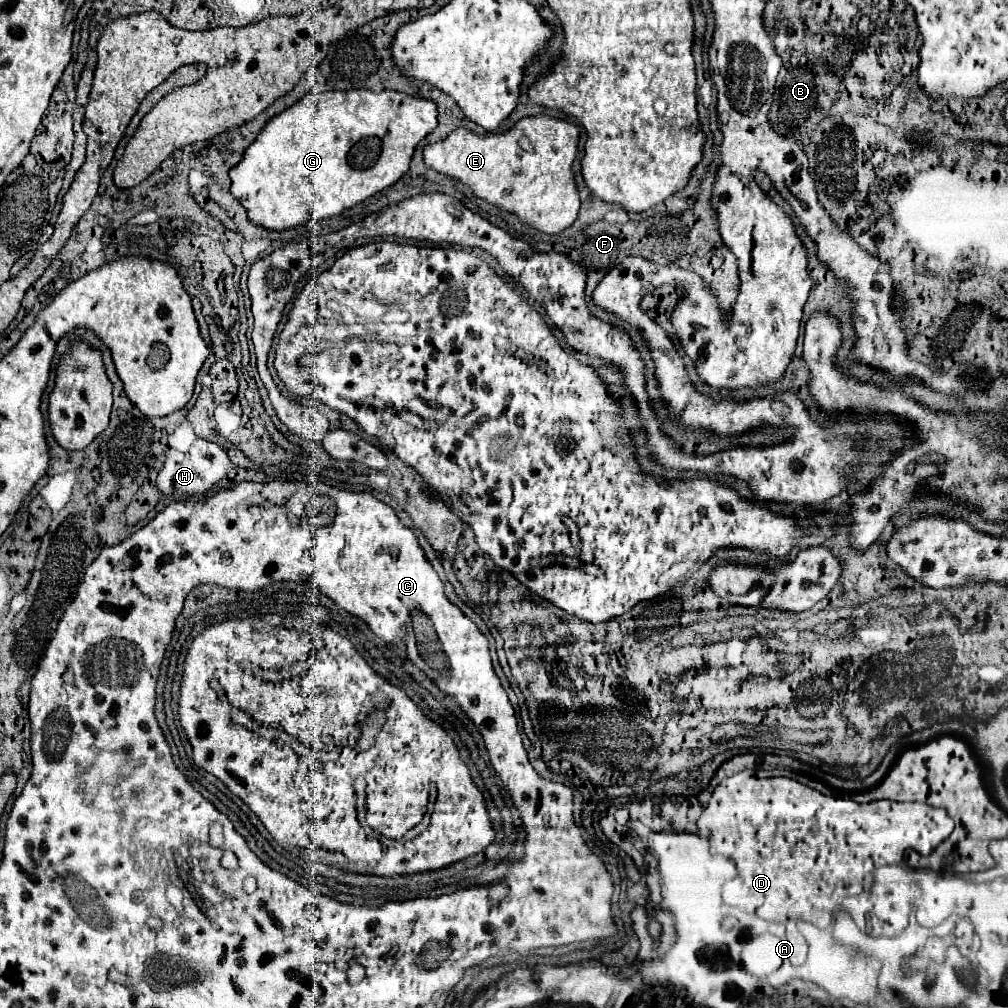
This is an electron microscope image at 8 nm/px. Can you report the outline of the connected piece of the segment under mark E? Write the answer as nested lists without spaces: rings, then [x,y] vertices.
[[[549,115],[523,117],[505,133],[477,135],[467,129],[427,145],[423,161],[433,171],[467,185],[479,199],[515,215],[521,223],[545,235],[559,235],[573,225],[579,213],[579,193],[571,165],[577,157],[579,127]]]

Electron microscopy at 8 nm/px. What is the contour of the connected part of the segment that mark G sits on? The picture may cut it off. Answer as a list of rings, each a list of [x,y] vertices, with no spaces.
[[[365,89],[307,93],[301,101],[273,117],[247,147],[243,159],[229,169],[231,195],[245,207],[251,223],[271,231],[285,231],[311,219],[329,219],[395,185],[407,173],[417,143],[435,127],[435,103],[407,93],[373,93]]]

